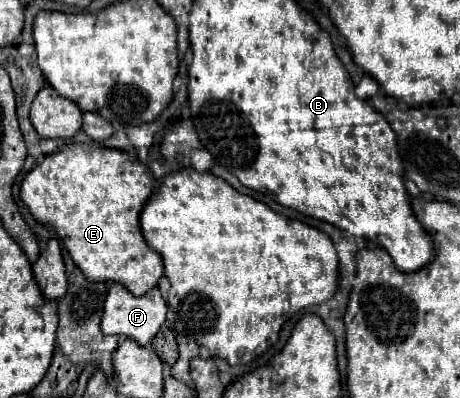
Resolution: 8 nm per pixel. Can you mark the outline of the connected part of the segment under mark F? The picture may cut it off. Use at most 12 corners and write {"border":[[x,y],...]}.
{"border":[[112,284],[104,334],[146,346],[166,320],[158,288],[132,296]]}

